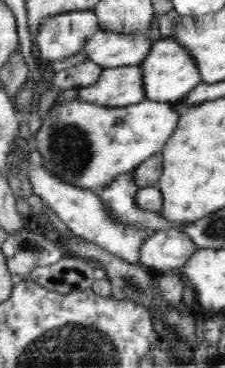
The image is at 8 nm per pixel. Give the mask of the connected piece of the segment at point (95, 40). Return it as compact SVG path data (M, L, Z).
M99 30L87 38L82 49L87 60L109 69L141 64L150 53L151 43L147 35Z

